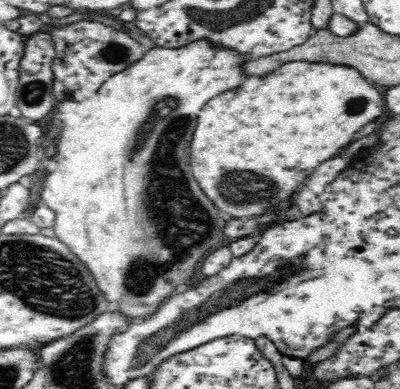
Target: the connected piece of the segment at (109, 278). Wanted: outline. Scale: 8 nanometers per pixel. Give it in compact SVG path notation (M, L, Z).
M197 40L196 43L185 46L185 48L153 47L144 54L141 60L137 60L123 72L111 76L89 98L83 99L81 102L75 102L68 98L56 102L56 117L61 120L61 134L57 140L57 151L54 159L57 167L55 171L46 176L43 190L40 192L40 200L43 200L56 216L53 227L56 237L63 244L67 244L69 250L87 266L87 270L95 278L95 284L101 290L103 298L107 302L115 304L113 311L130 322L147 320L153 314L157 314L161 304L165 304L177 292L189 287L189 282L195 276L195 270L201 266L201 262L205 260L207 255L219 247L226 246L231 241L224 231L227 227L228 217L221 216L221 212L207 198L207 194L199 188L199 184L193 176L193 168L189 166L189 144L191 144L191 136L195 130L195 120L197 120L195 114L211 98L215 98L223 92L229 92L243 82L243 76L239 72L239 64L243 58L247 58L247 56L242 56L235 51L219 51L205 40Z

